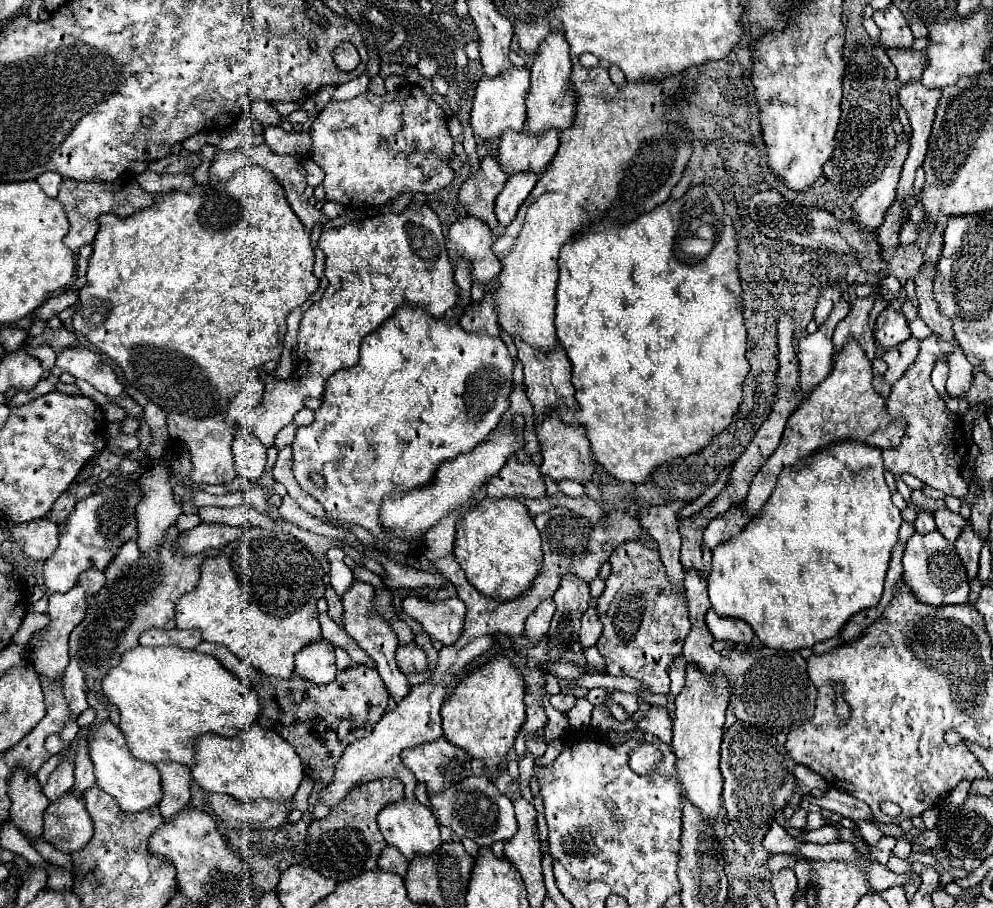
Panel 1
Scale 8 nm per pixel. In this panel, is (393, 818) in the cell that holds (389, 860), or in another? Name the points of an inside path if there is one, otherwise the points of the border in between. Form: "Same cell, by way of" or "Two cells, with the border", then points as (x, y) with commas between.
Two cells, with the border (387, 846), (393, 846), (394, 848), (397, 848), (397, 851), (400, 851), (401, 855), (404, 855), (409, 861)

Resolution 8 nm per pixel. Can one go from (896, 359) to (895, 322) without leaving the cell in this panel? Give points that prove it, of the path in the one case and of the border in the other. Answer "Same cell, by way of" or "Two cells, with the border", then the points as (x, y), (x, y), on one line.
Two cells, with the border (882, 352), (890, 351), (892, 348), (895, 348), (896, 346), (899, 346), (900, 344), (907, 342), (913, 336)

